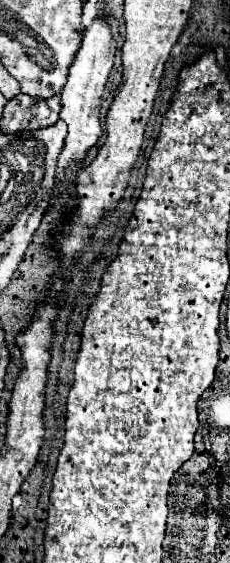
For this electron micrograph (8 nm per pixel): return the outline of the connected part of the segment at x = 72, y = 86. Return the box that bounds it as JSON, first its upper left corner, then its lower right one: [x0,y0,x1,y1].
[57,21,117,189]

